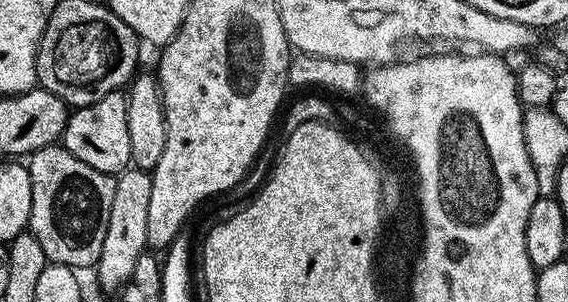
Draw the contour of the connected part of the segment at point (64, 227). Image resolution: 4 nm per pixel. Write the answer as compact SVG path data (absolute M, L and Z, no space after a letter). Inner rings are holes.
M51 146L31 152L28 167L32 178L32 214L28 231L34 235L36 242L44 246L47 261L56 264L79 266L85 260L96 262L104 246L104 234L108 230L108 214L112 214L112 194L115 177L109 172L94 170L94 180L86 180L82 172L91 172L92 166L80 162L67 148Z

